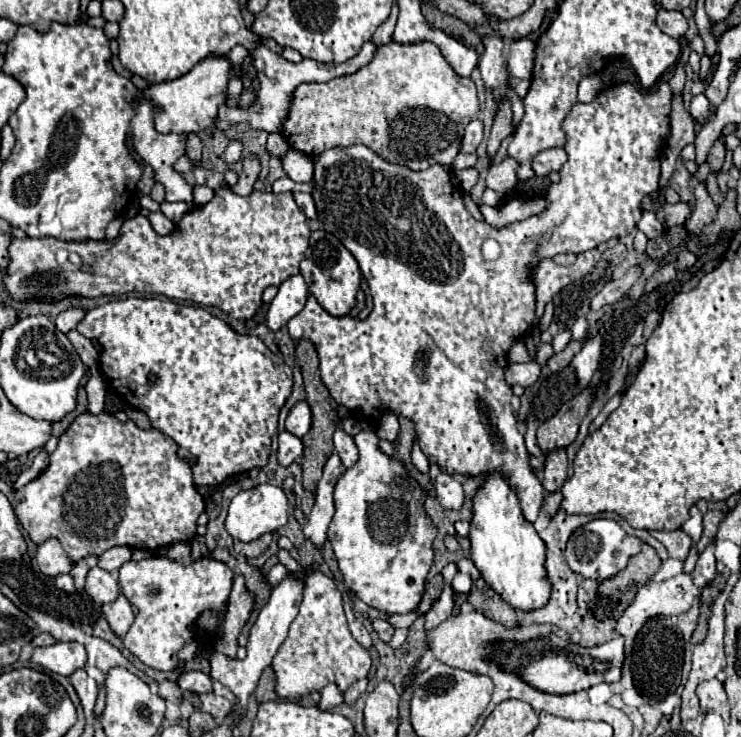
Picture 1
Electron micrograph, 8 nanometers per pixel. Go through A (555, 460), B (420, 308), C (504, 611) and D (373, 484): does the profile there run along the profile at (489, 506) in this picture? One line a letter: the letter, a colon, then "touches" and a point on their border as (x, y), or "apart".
A: apart
B: touches (514, 492)
C: touches (501, 596)
D: apart

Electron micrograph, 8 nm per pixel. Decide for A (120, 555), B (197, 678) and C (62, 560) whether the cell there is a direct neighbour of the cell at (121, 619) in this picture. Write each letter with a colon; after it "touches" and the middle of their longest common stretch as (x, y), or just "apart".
A: apart
B: apart
C: apart

